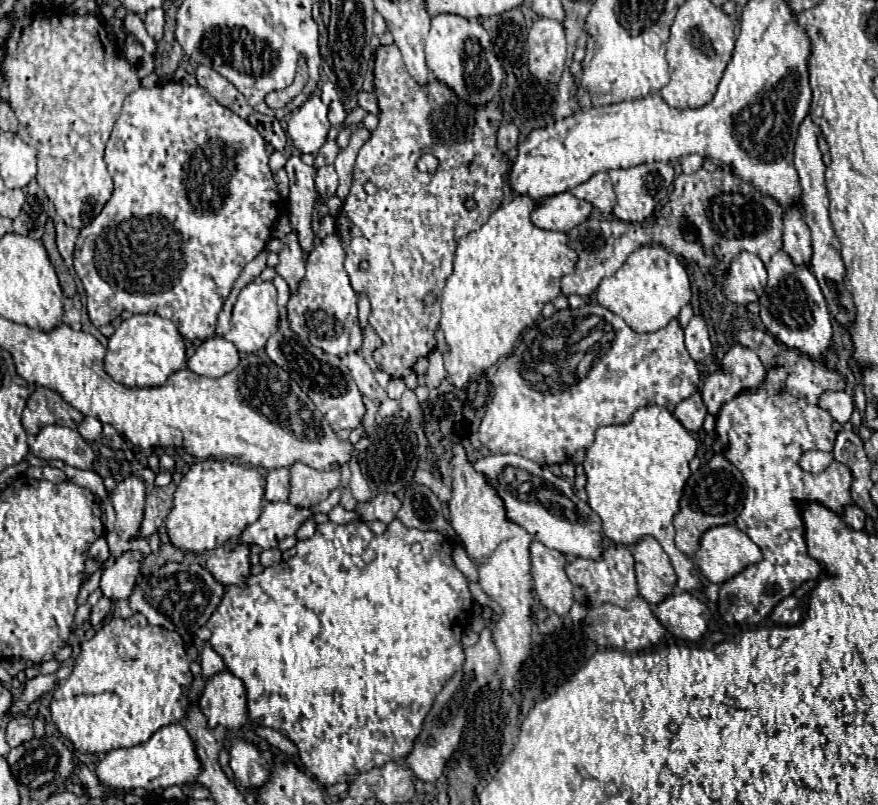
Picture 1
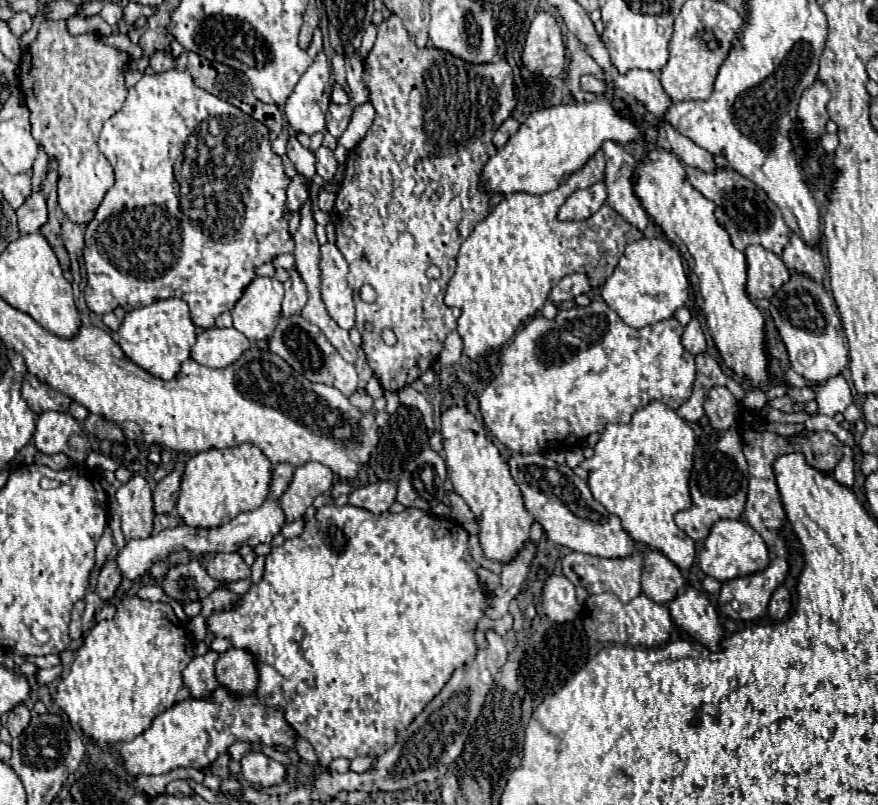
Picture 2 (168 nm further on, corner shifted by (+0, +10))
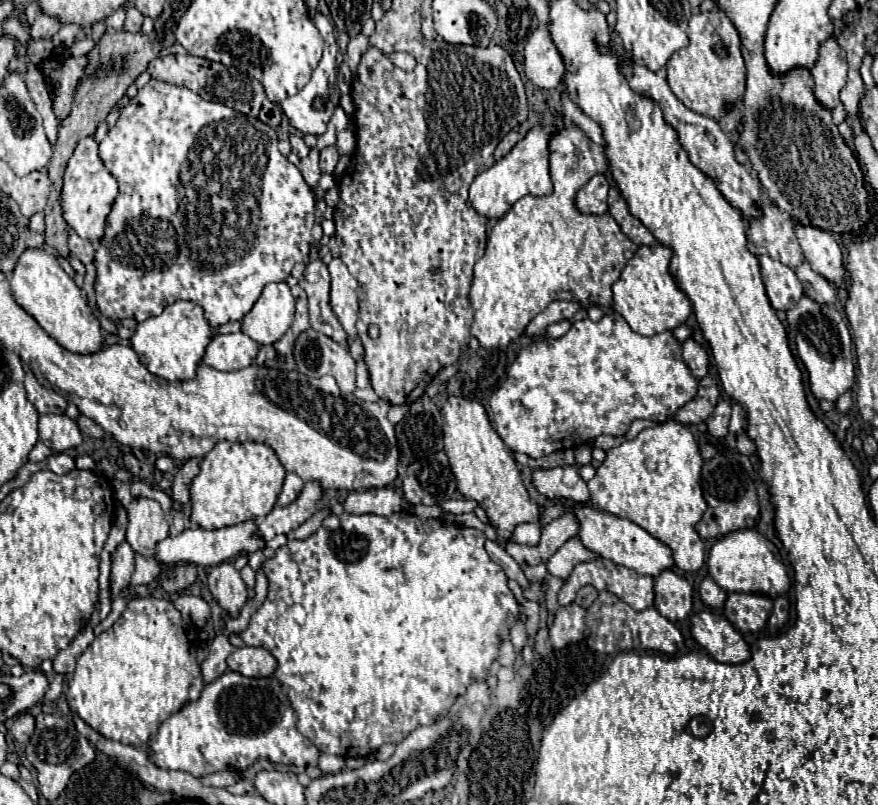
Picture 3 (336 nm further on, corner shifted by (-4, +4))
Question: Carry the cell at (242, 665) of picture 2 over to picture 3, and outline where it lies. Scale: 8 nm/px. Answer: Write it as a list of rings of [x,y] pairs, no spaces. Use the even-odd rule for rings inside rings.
[[[243,646],[237,648],[229,658],[227,666],[233,672],[239,672],[247,678],[269,678],[277,666],[275,658],[265,648]]]

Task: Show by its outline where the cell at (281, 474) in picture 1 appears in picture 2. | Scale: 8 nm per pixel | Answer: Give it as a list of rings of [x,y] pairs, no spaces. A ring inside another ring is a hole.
[[[275,464],[273,470],[273,482],[271,482],[271,500],[279,500],[281,494],[289,488],[289,482],[293,478],[295,468],[291,464]]]

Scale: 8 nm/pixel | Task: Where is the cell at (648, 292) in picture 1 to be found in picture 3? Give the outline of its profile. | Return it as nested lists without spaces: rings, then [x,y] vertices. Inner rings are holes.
[[[641,246],[633,258],[627,260],[621,278],[613,284],[613,310],[625,318],[633,332],[641,336],[675,330],[691,314],[691,300],[675,284],[675,278],[669,272],[671,256],[673,250],[667,246]]]

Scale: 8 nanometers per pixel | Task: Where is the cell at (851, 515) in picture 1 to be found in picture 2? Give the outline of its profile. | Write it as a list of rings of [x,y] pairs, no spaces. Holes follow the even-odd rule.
[[[843,447],[843,458],[837,464],[833,472],[834,478],[845,486],[852,487],[854,484],[854,460],[850,447]]]

